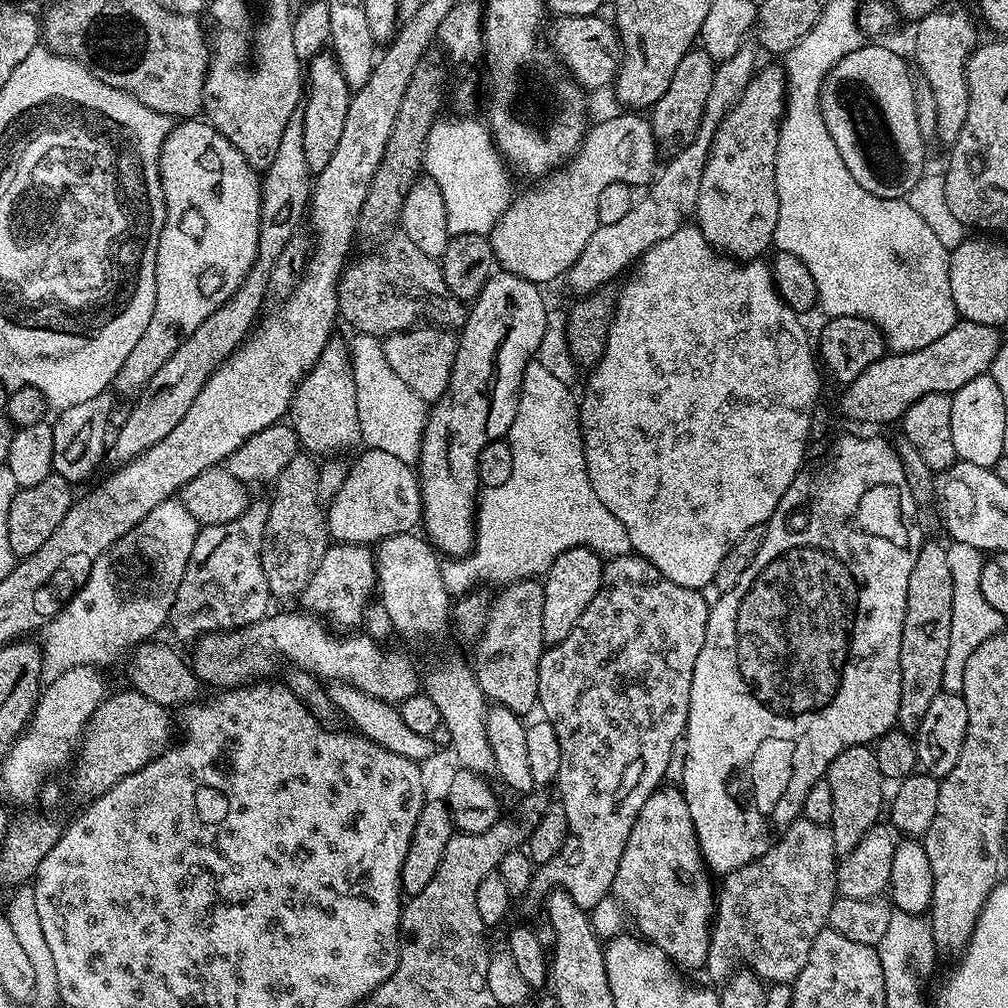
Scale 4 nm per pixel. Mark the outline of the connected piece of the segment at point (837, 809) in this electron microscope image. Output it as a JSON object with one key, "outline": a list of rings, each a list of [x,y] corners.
{"outline":[[[867,744],[850,746],[830,762],[826,779],[830,782],[830,794],[834,797],[834,818],[830,827],[837,857],[843,858],[854,850],[869,830],[881,823],[880,811],[883,813],[886,808],[886,781],[882,773],[876,776],[877,766],[876,753]]]}

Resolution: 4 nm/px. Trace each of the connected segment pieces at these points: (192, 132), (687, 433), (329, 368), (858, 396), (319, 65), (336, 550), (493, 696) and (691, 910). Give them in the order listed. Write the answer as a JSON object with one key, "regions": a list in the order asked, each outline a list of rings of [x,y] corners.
{"regions":[[[[184,118],[173,127],[160,151],[160,181],[164,191],[164,225],[156,255],[156,309],[150,314],[150,326],[146,326],[142,338],[138,338],[138,346],[130,350],[128,363],[122,365],[112,379],[111,387],[121,397],[132,398],[142,392],[150,378],[158,374],[158,366],[235,294],[252,269],[258,250],[261,177],[211,124],[200,118]]],[[[695,226],[682,227],[672,234],[670,238],[666,238],[662,242],[655,244],[650,251],[640,257],[631,276],[632,281],[624,289],[619,289],[616,298],[616,313],[612,315],[612,325],[608,328],[608,344],[604,347],[602,358],[596,361],[594,367],[589,371],[593,372],[588,376],[588,385],[584,388],[584,397],[581,395],[578,400],[580,436],[584,440],[586,466],[590,474],[590,482],[594,486],[594,494],[598,494],[598,498],[602,498],[602,506],[606,506],[606,510],[610,510],[610,514],[614,514],[614,518],[618,518],[618,522],[622,522],[622,526],[626,526],[626,534],[630,534],[632,552],[635,555],[641,556],[643,560],[649,560],[663,576],[670,578],[670,582],[678,582],[678,586],[704,590],[712,584],[712,579],[722,562],[722,558],[726,558],[726,554],[733,546],[750,530],[754,530],[754,526],[758,526],[759,524],[767,525],[768,519],[772,517],[774,510],[778,506],[778,502],[782,498],[782,494],[786,494],[790,482],[794,482],[794,478],[805,467],[804,451],[807,450],[808,444],[810,445],[808,431],[812,425],[812,415],[818,406],[819,400],[816,399],[820,396],[821,369],[818,367],[818,356],[814,351],[813,341],[812,344],[808,341],[808,332],[804,329],[803,322],[800,321],[803,319],[780,296],[780,292],[775,286],[775,278],[772,276],[771,267],[760,258],[747,262],[737,262],[717,252],[710,242],[706,242],[704,235]]],[[[339,338],[329,340],[318,362],[314,362],[314,366],[302,378],[292,399],[290,423],[296,431],[299,447],[305,453],[328,458],[333,454],[344,454],[342,452],[347,448],[361,447],[352,358],[345,341],[343,344]]],[[[957,319],[954,327],[946,330],[942,338],[930,342],[930,346],[913,352],[885,354],[878,362],[874,362],[874,366],[866,366],[866,370],[862,370],[862,374],[858,374],[858,378],[854,378],[854,382],[843,389],[844,397],[840,400],[840,408],[850,419],[857,420],[860,424],[892,424],[895,420],[896,423],[903,421],[906,410],[910,410],[910,406],[914,406],[914,402],[918,402],[926,394],[953,394],[966,385],[966,382],[987,373],[1002,343],[1000,332],[1001,329],[994,325]]],[[[320,51],[306,64],[306,95],[302,100],[302,143],[306,149],[306,166],[315,174],[326,170],[338,141],[342,138],[342,129],[346,122],[346,110],[350,110],[352,92],[342,70],[331,51]]],[[[333,543],[306,590],[300,592],[298,604],[304,612],[323,618],[333,629],[356,630],[363,625],[377,588],[373,549],[363,544]]],[[[539,579],[512,580],[491,601],[488,620],[479,637],[474,671],[485,701],[517,714],[538,704],[538,666],[545,650],[542,634],[544,586]]],[[[661,786],[656,789],[654,794],[650,794],[650,798],[646,798],[646,806],[642,806],[642,810],[638,814],[638,818],[632,827],[630,838],[626,842],[626,850],[622,854],[622,862],[618,862],[618,874],[614,874],[614,882],[612,883],[611,895],[614,897],[617,904],[626,913],[630,919],[636,923],[635,931],[639,933],[648,943],[658,946],[658,950],[662,950],[667,954],[668,959],[673,964],[684,968],[700,968],[703,969],[708,962],[708,951],[712,942],[711,931],[716,915],[716,905],[718,903],[717,893],[712,892],[713,877],[708,871],[707,864],[704,863],[704,856],[700,853],[700,843],[698,842],[698,834],[694,828],[694,818],[690,818],[690,806],[686,806],[686,798],[683,791],[679,787],[668,788],[669,786]]]]}

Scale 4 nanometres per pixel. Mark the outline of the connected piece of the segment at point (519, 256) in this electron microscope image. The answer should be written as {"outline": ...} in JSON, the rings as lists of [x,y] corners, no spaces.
{"outline":[[[621,114],[593,123],[580,143],[580,149],[575,156],[559,170],[541,179],[537,188],[524,192],[513,199],[508,209],[498,218],[492,227],[490,239],[492,241],[492,255],[495,263],[503,271],[511,272],[513,276],[521,276],[537,286],[545,286],[551,280],[563,277],[574,266],[574,262],[586,250],[586,242],[590,242],[590,234],[599,228],[598,194],[606,190],[611,184],[626,184],[633,189],[643,189],[652,183],[658,175],[656,156],[658,149],[656,139],[652,133],[652,125],[640,114]]]}

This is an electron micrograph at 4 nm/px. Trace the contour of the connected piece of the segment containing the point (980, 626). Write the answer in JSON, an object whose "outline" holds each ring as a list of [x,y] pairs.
{"outline":[[[957,544],[947,545],[946,559],[950,566],[950,578],[954,578],[954,606],[950,614],[950,650],[946,654],[946,670],[942,674],[943,691],[962,693],[962,674],[966,670],[966,662],[982,642],[1006,627],[1006,617],[982,594],[982,566],[986,559],[985,553],[979,552],[974,546]]]}

